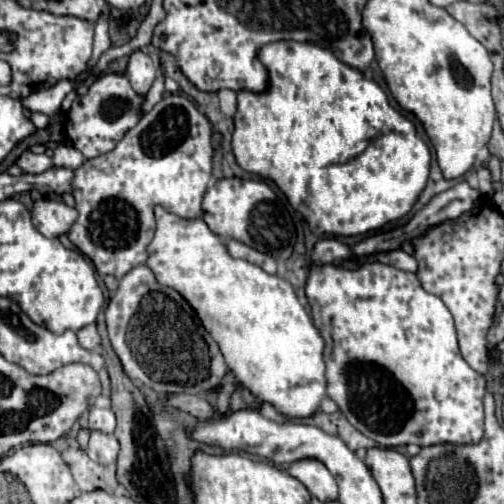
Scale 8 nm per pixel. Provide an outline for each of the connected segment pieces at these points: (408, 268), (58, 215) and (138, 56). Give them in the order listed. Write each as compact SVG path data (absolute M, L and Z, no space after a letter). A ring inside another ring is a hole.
M394 250L394 252L386 252L386 254L376 254L376 256L370 256L370 258L364 258L364 260L378 260L378 262L384 262L384 264L390 264L398 270L404 270L404 272L416 272L418 270L418 264L414 260L414 256L406 254L404 250Z
M52 198L36 200L30 208L30 214L32 214L34 228L38 228L38 232L42 232L48 238L68 232L74 220L78 218L78 212L72 206Z
M134 52L126 66L126 76L138 94L146 94L156 80L156 64L144 52Z

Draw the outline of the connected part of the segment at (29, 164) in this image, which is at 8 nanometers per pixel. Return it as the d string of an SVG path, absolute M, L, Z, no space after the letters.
M22 152L20 158L16 160L16 164L22 168L22 172L26 174L42 174L48 168L52 168L52 160L46 154L32 154L32 152Z

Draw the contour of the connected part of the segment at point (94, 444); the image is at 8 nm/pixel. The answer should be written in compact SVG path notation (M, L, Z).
M90 432L90 442L86 448L86 454L98 462L98 464L112 464L116 462L120 444L112 434L102 434L102 432Z

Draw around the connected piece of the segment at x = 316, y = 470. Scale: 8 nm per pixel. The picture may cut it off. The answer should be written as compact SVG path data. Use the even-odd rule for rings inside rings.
M298 460L288 470L294 478L298 478L312 496L316 496L322 502L338 500L338 486L334 476L328 472L328 468L318 460Z

